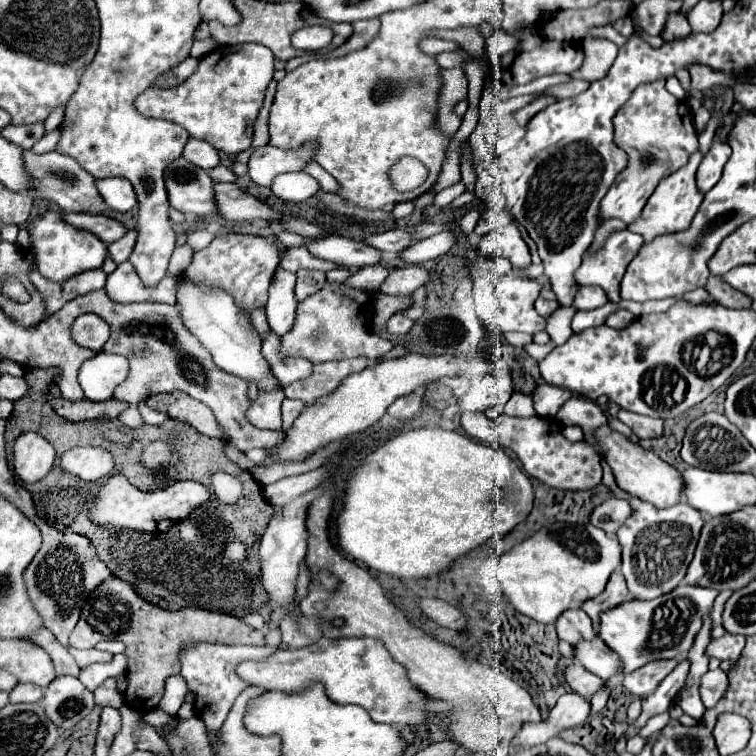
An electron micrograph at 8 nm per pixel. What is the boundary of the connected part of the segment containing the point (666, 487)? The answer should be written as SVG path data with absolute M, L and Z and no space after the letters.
M609 425L597 427L593 431L593 437L595 437L593 447L595 447L597 455L611 467L619 489L623 489L629 495L639 497L643 501L651 501L655 507L671 507L681 501L683 481L681 481L681 473L675 467L661 461L653 451L647 451L641 445L631 443L625 435L615 433Z

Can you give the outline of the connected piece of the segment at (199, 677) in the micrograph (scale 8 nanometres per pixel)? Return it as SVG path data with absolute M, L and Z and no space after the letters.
M195 643L181 649L181 655L179 655L181 675L187 681L189 691L197 693L195 711L205 721L211 741L215 741L215 729L219 729L219 725L223 725L223 721L227 719L227 713L233 707L237 695L247 687L247 683L237 677L235 665L239 665L245 659L269 657L273 651L275 649L269 649L269 647L249 647L249 645L229 647L229 645L211 645L211 643Z

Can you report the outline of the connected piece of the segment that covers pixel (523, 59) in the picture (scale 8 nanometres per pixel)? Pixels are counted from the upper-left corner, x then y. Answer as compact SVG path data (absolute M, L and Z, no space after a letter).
M533 37L533 41L521 43L517 57L509 67L513 85L527 85L537 77L553 73L573 73L583 63L581 45L571 45L563 41L543 41Z

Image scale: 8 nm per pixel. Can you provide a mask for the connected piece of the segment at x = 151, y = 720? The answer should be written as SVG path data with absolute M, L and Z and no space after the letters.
M151 709L151 711L143 713L143 719L145 719L149 725L153 725L155 729L161 729L165 723L171 721L171 717L169 717L167 713L163 713L161 709Z

